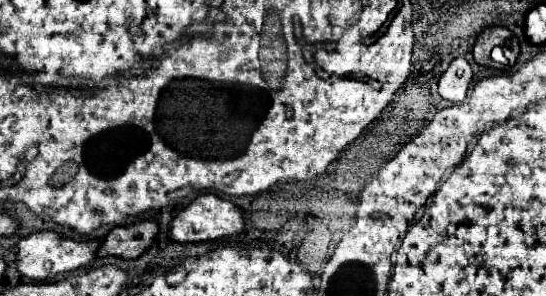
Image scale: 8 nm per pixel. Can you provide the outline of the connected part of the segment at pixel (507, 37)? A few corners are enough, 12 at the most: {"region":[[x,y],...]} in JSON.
{"region":[[487,27],[475,41],[475,63],[501,67],[491,61],[493,47],[501,47],[515,65],[519,41],[505,27]]}

